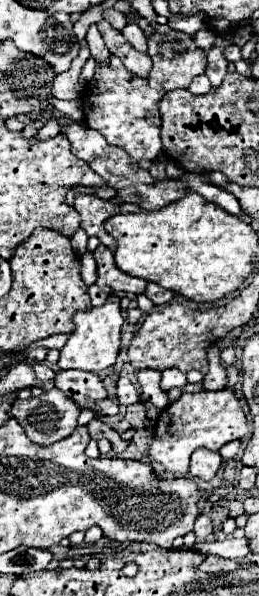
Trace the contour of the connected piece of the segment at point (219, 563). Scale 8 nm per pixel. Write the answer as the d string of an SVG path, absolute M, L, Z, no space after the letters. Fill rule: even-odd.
M208 555L198 569L206 571L206 573L230 573L230 571L234 571L238 567L240 565L236 561L232 561L232 559L224 559L224 557L218 557L218 555Z

